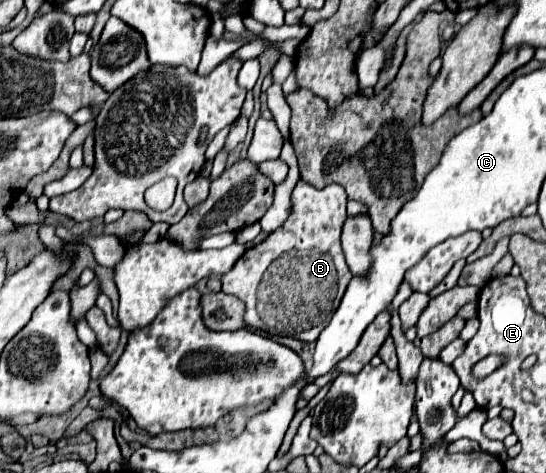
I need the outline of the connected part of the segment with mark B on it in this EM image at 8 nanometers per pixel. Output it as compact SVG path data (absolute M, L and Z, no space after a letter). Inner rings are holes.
M298 181L292 193L292 215L288 217L288 223L270 233L262 243L246 249L242 259L238 259L238 263L222 275L222 291L228 291L244 301L244 319L248 327L262 331L264 321L268 329L266 333L270 335L286 335L302 341L318 339L322 327L330 323L330 315L320 315L318 307L328 307L330 303L326 299L334 299L334 303L338 303L352 279L340 247L340 231L346 219L346 199L348 197L338 183L316 189ZM298 291L306 291L306 299L298 299ZM310 295L316 295L314 307ZM286 315L288 321L292 317L290 327L282 323L286 321ZM298 331L302 331L302 335L298 335Z

